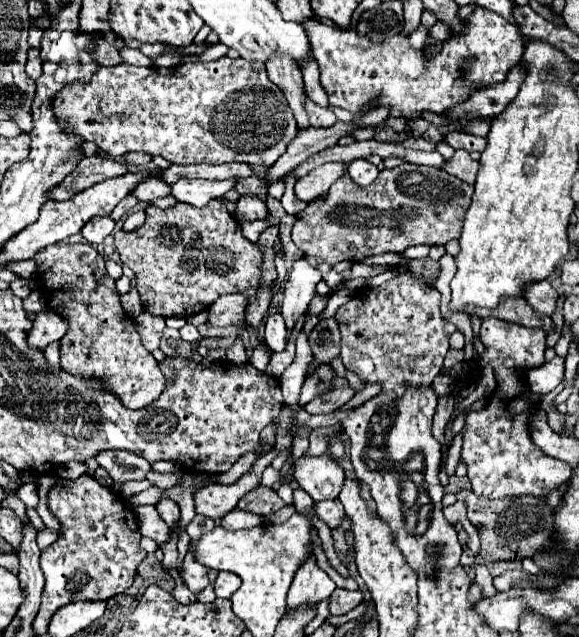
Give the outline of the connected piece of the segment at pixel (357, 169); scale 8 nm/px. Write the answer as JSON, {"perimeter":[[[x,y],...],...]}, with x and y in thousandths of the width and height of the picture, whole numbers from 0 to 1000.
{"perimeter":[[[613,250],[613,253],[603,256],[599,272],[603,272],[603,278],[606,278],[617,290],[630,294],[630,290],[637,290],[637,287],[648,284],[655,265],[651,265],[651,259],[637,256],[634,250]]]}

